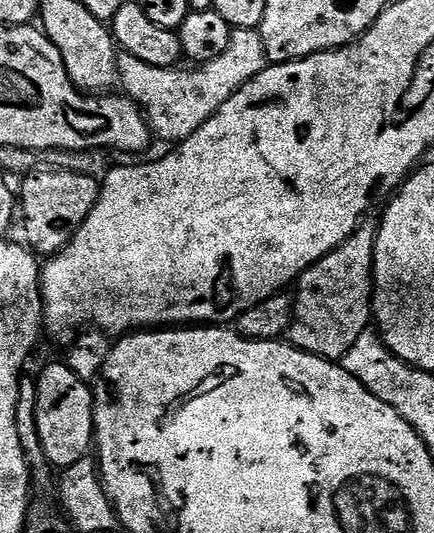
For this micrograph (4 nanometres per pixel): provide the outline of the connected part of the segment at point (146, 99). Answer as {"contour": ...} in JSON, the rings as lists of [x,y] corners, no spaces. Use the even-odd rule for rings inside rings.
{"contour":[[[251,28],[232,29],[227,50],[219,58],[196,66],[160,68],[147,66],[134,56],[118,55],[117,78],[124,95],[128,96],[149,122],[152,135],[161,140],[180,142],[191,138],[214,114],[251,78],[255,78],[267,66],[265,47],[260,31]]]}

